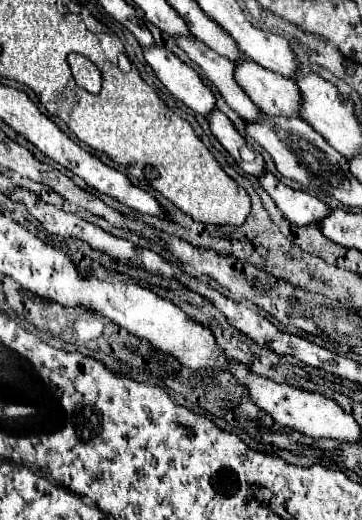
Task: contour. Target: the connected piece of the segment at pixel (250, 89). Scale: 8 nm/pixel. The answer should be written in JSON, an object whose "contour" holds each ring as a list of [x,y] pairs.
{"contour":[[[243,55],[239,63],[235,63],[235,81],[261,111],[269,115],[299,117],[301,95],[291,79],[267,71]]]}

